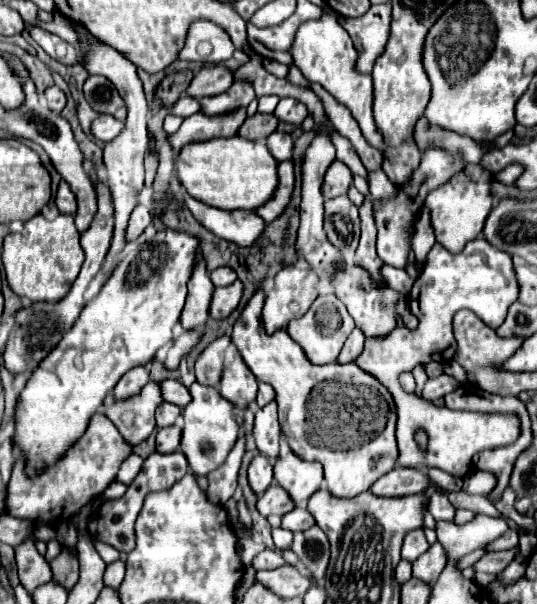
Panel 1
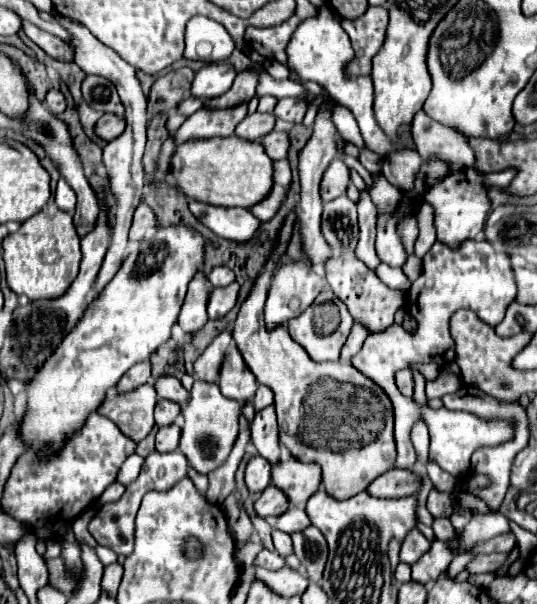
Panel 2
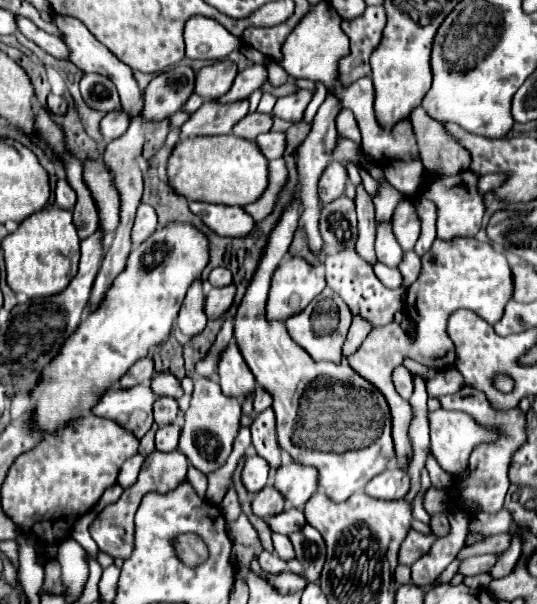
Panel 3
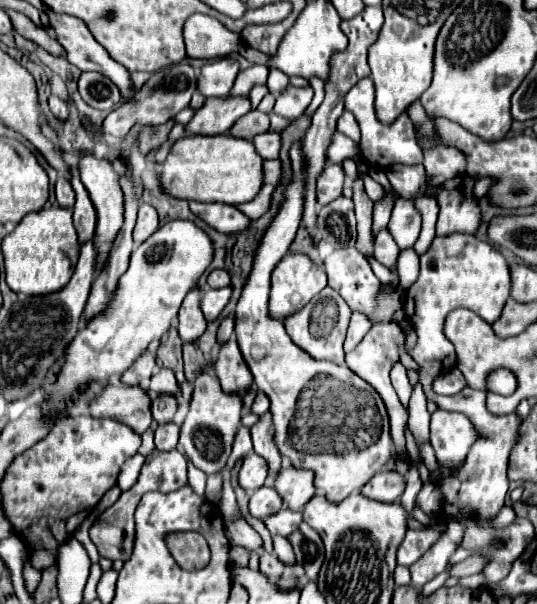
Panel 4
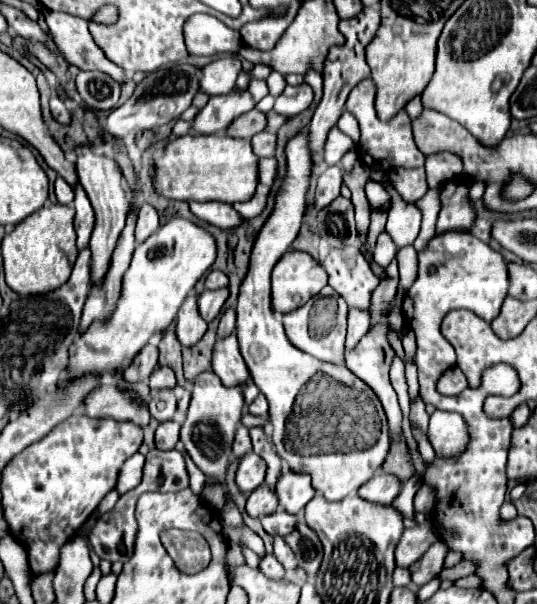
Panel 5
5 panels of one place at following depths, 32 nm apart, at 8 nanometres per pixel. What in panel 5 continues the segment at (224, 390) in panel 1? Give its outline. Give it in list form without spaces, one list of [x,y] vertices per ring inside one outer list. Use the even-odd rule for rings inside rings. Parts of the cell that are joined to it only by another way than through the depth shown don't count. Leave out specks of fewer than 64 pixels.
[[[234,334],[228,338],[218,338],[212,356],[212,370],[214,374],[218,374],[226,388],[246,386],[246,382],[250,380],[250,372],[244,364],[244,358],[240,356],[238,340]]]

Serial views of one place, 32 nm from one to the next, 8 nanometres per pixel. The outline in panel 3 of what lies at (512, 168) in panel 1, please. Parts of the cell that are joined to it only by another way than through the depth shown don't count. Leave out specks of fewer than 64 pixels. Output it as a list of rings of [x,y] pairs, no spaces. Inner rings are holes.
[[[486,174],[480,178],[480,192],[494,190],[494,188],[502,186],[506,180],[508,180],[508,174]]]

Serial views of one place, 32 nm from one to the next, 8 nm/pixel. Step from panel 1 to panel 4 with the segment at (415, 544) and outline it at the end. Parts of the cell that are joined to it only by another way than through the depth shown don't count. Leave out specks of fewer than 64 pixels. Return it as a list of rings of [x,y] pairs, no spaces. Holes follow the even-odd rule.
[[[428,526],[426,530],[408,530],[404,542],[398,548],[398,564],[412,566],[438,538],[440,534],[432,532],[432,526]]]

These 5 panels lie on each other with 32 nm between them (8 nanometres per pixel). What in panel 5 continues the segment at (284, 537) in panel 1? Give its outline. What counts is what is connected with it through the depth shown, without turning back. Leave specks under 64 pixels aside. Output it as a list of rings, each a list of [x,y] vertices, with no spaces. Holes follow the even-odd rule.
[[[280,536],[274,538],[274,556],[280,560],[280,564],[284,564],[286,570],[294,570],[296,568],[294,552],[288,548],[288,544],[284,542],[284,538],[280,538]]]

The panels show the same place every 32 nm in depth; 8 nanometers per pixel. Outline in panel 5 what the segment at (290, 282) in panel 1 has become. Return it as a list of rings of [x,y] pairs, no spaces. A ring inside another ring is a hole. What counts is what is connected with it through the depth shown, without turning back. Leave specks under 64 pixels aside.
[[[288,250],[272,270],[272,310],[288,314],[326,286],[324,268],[306,252]]]

